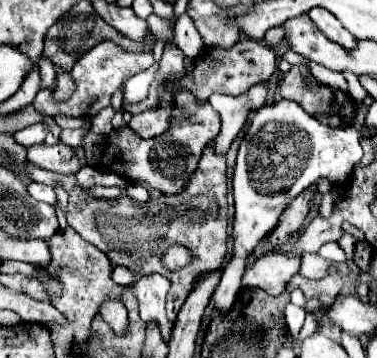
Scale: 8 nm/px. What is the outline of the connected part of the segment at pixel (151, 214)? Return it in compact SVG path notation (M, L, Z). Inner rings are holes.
M210 145L204 149L204 155L198 163L198 169L190 177L186 189L168 197L168 199L150 199L146 203L138 203L128 195L118 199L98 199L90 197L86 189L76 185L74 175L54 175L34 167L26 161L23 167L18 167L20 173L28 173L32 181L44 185L60 185L68 193L68 207L66 219L68 225L74 227L86 241L94 247L104 251L114 263L124 265L136 271L140 277L162 273L170 281L170 290L166 295L166 311L170 321L176 320L180 307L184 305L186 297L192 293L194 285L204 273L216 271L222 267L226 257L226 227L228 227L228 205L226 205L226 159L218 157ZM210 199L218 203L218 217L208 217L206 207ZM168 245L184 245L192 253L192 261L176 271L168 271L162 267L160 257L168 249Z

